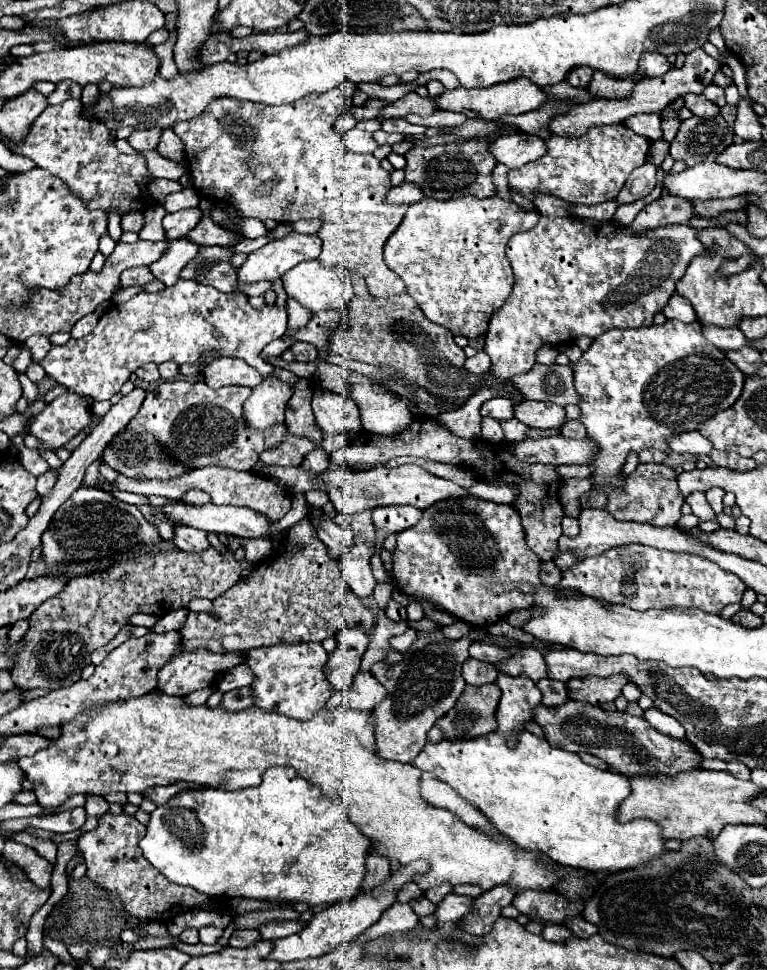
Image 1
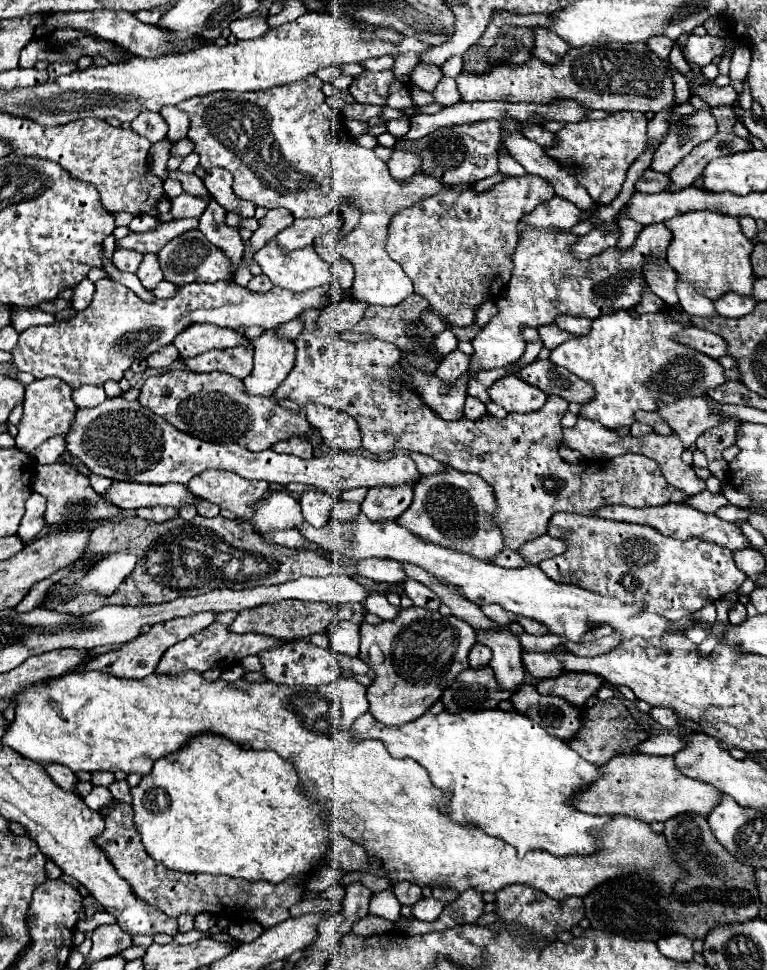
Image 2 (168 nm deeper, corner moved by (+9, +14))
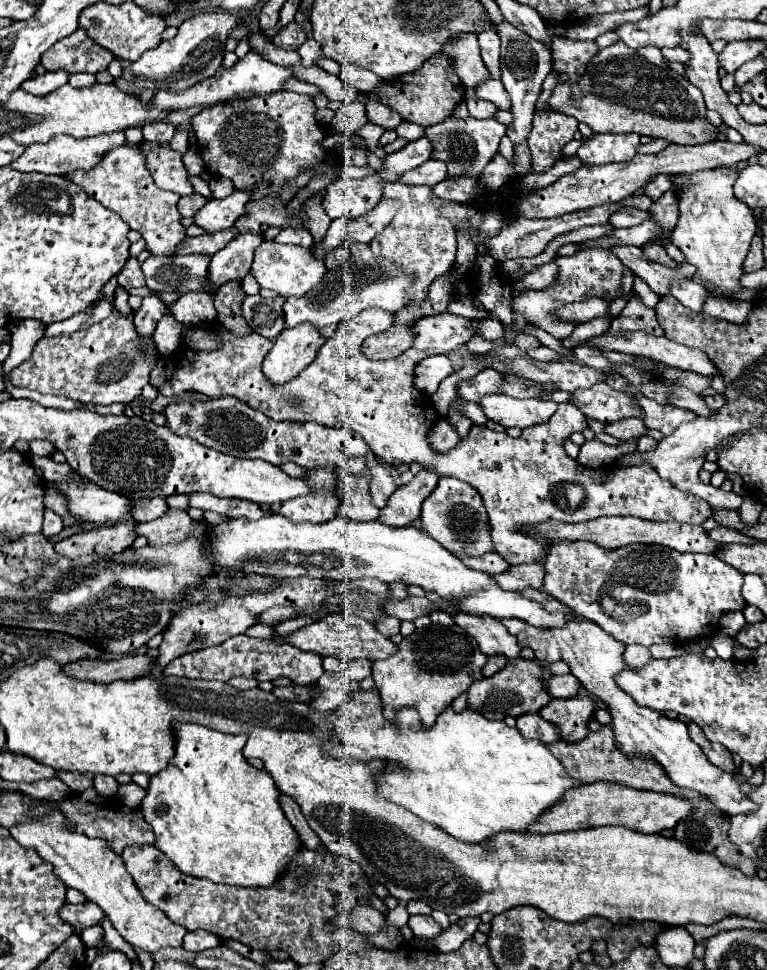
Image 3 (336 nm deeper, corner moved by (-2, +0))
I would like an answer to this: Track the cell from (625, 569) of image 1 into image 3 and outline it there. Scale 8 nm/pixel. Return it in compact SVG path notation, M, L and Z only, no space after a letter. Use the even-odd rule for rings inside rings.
M563 540L551 546L551 554L547 556L545 566L545 592L575 608L575 612L599 624L605 632L623 644L681 644L683 640L691 640L701 634L715 634L723 614L745 608L745 600L741 596L743 574L719 560L715 554L679 554L671 548L655 544L629 544L617 550L609 550L587 540Z

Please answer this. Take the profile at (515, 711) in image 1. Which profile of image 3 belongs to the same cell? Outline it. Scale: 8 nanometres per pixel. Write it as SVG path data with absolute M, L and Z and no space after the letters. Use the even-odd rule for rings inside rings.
M459 612L455 616L455 624L461 626L467 634L471 634L477 640L479 650L483 654L487 656L503 654L509 662L521 658L519 640L515 640L515 636L511 636L499 620L491 616L471 616L471 614Z

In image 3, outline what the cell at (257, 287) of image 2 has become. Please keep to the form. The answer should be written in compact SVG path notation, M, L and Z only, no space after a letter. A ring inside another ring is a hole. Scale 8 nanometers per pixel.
M259 294L247 296L243 300L243 314L247 314L247 322L259 332L261 336L273 340L285 326L283 326L283 306L285 298L263 298Z

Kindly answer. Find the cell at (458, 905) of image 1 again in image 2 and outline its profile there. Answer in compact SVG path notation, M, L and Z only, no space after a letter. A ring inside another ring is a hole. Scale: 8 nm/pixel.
M422 898L420 902L416 902L414 906L412 906L412 916L414 918L418 918L418 920L436 920L438 918L438 914L442 912L442 904L436 900L436 898Z

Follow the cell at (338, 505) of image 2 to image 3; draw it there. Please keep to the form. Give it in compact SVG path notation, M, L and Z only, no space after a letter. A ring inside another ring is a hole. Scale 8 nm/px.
M339 474L339 510L338 516L351 518L355 522L367 522L379 516L379 508L375 508L369 500L369 482L363 476Z

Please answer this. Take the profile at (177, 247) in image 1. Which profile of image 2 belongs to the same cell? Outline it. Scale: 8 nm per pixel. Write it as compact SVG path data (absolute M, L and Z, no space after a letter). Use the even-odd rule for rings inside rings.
M144 254L144 260L142 260L140 268L136 270L136 276L140 278L140 282L146 290L154 290L158 286L158 282L164 280L156 254Z

